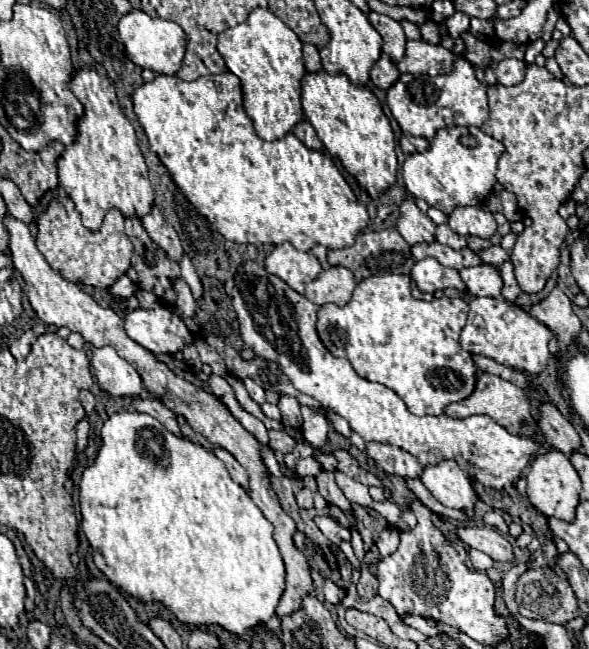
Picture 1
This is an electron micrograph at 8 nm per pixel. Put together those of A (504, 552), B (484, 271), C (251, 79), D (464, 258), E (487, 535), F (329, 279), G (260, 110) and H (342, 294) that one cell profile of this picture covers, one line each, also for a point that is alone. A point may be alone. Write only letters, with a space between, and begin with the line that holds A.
A E
B
C G
D
F H

